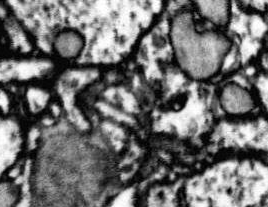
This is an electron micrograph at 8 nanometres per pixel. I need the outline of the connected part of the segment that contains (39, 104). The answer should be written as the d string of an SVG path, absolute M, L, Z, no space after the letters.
M29 84L29 86L25 88L23 100L25 100L25 106L27 106L27 110L29 110L31 120L35 120L39 114L45 112L45 108L49 106L49 102L53 100L53 92L51 92L51 88L45 86L45 84Z

